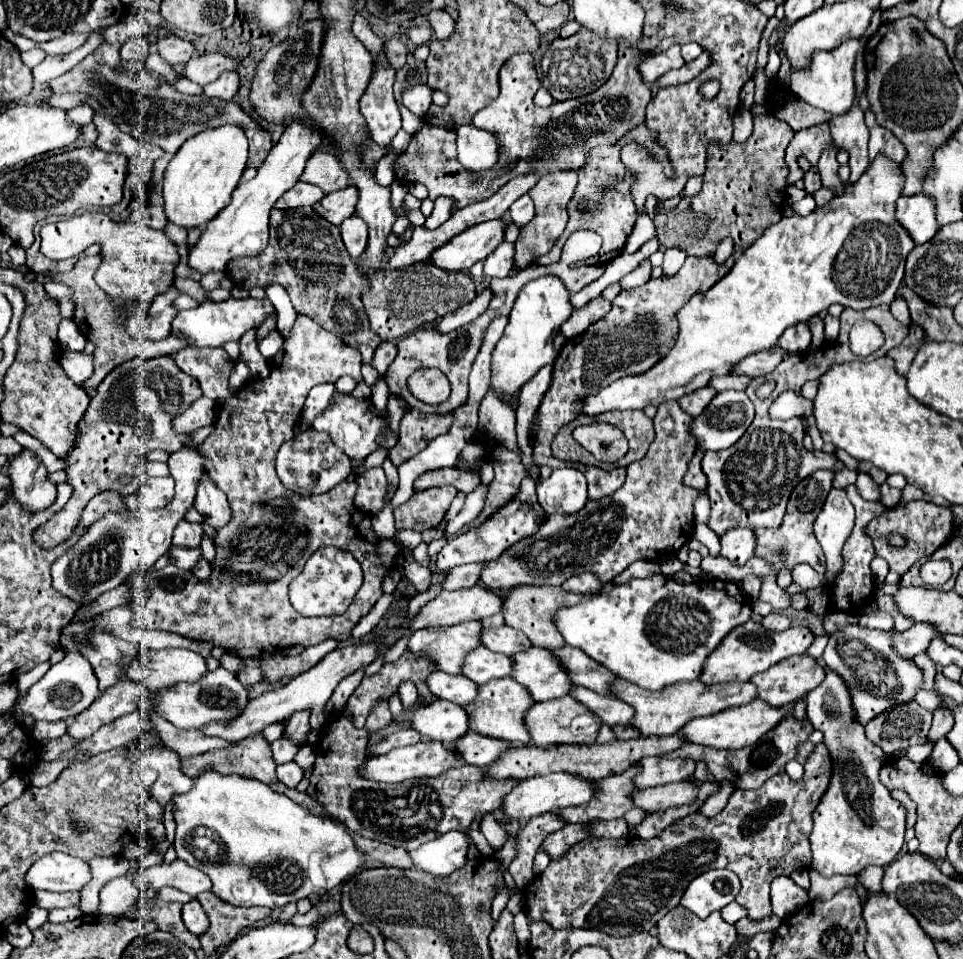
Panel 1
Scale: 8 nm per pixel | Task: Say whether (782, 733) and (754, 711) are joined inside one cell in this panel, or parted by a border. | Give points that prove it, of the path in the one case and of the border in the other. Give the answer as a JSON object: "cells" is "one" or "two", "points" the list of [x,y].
{"cells":"two","points":[[714,748],[735,751],[756,744],[756,741],[759,741],[760,737],[764,736],[764,733],[775,728],[788,713],[791,714]]}

